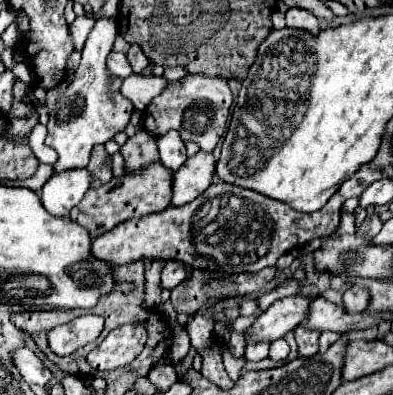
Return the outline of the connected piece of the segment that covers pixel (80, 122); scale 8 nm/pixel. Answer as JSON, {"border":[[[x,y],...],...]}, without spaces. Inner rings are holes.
{"border":[[[98,18],[94,30],[88,34],[88,40],[84,44],[76,78],[68,86],[68,90],[58,98],[58,104],[50,114],[46,144],[58,152],[58,162],[54,164],[54,172],[68,168],[84,168],[88,164],[92,146],[104,144],[110,138],[114,138],[114,134],[124,130],[130,120],[134,106],[120,92],[122,78],[112,76],[106,68],[106,56],[112,50],[114,36],[116,36],[116,20]]]}

